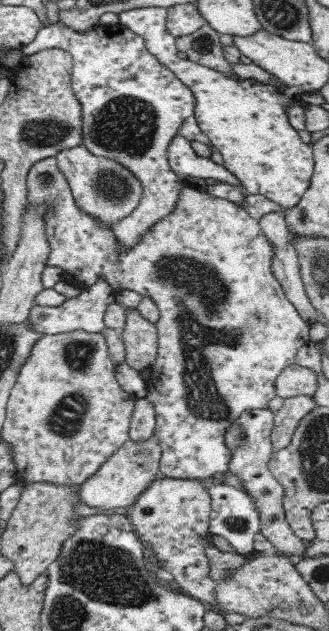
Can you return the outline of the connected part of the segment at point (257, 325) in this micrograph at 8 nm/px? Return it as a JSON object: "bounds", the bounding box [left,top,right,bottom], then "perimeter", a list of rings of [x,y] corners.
{"bounds":[25,157,310,481],"perimeter":[[[47,157],[38,160],[31,165],[26,178],[27,196],[25,208],[33,208],[37,204],[47,204],[42,221],[45,226],[45,241],[49,245],[49,256],[47,256],[47,267],[59,268],[63,271],[61,278],[69,283],[75,283],[83,288],[90,288],[97,280],[104,280],[114,290],[132,290],[139,293],[142,297],[149,296],[159,307],[161,318],[156,322],[158,330],[158,349],[155,364],[151,366],[150,380],[147,383],[148,391],[146,399],[151,403],[155,426],[154,438],[156,438],[158,447],[161,449],[160,463],[158,470],[160,475],[167,478],[178,479],[206,479],[208,481],[216,479],[222,473],[229,471],[229,464],[233,460],[233,451],[229,450],[229,445],[225,443],[225,434],[245,411],[269,408],[269,402],[275,398],[276,378],[289,366],[296,364],[296,354],[300,346],[307,345],[310,340],[310,325],[305,322],[289,303],[285,297],[281,285],[271,273],[271,260],[273,260],[273,245],[267,241],[267,237],[260,228],[260,221],[249,216],[244,205],[237,205],[225,198],[214,197],[209,195],[207,190],[195,188],[193,186],[183,185],[178,192],[177,202],[173,205],[171,212],[162,216],[157,222],[151,225],[151,228],[137,240],[135,246],[126,248],[116,236],[112,225],[107,225],[105,221],[97,219],[95,215],[87,213],[85,209],[75,203],[75,195],[71,191],[71,185],[63,171],[59,169],[56,157]]]}

